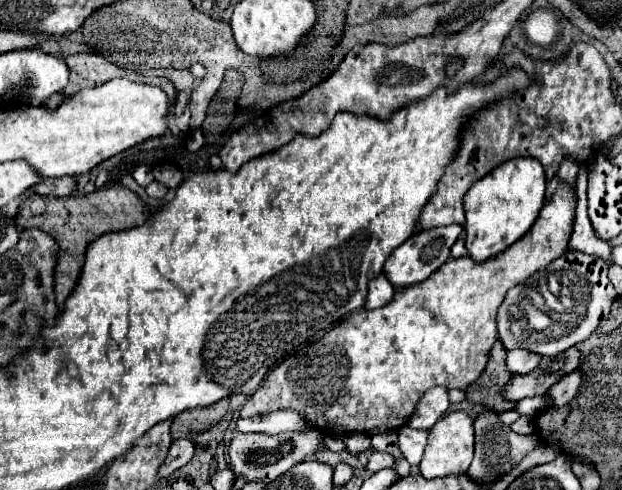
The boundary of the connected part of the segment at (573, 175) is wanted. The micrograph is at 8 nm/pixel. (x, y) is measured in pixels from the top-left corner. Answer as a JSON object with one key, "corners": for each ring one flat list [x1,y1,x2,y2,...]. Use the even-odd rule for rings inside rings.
{"corners":[[563,159,557,175,547,183,547,199,555,193,555,189,557,189,561,183,573,183,573,181,577,179,577,171,579,171,577,161,573,161,573,159]]}

